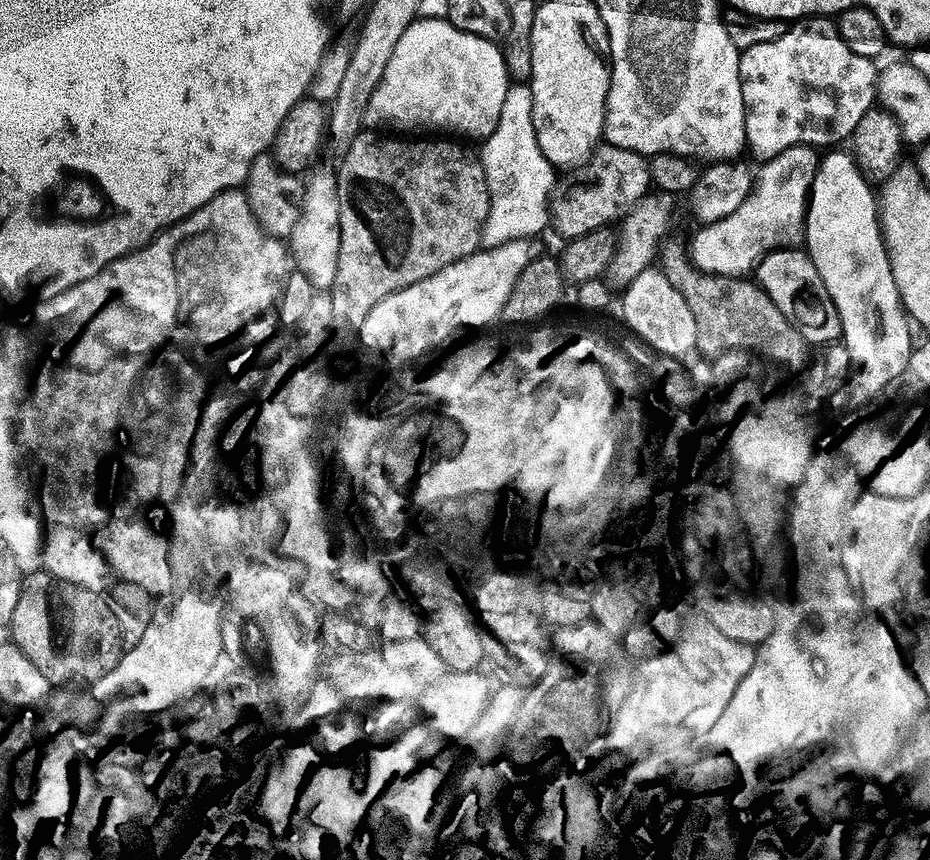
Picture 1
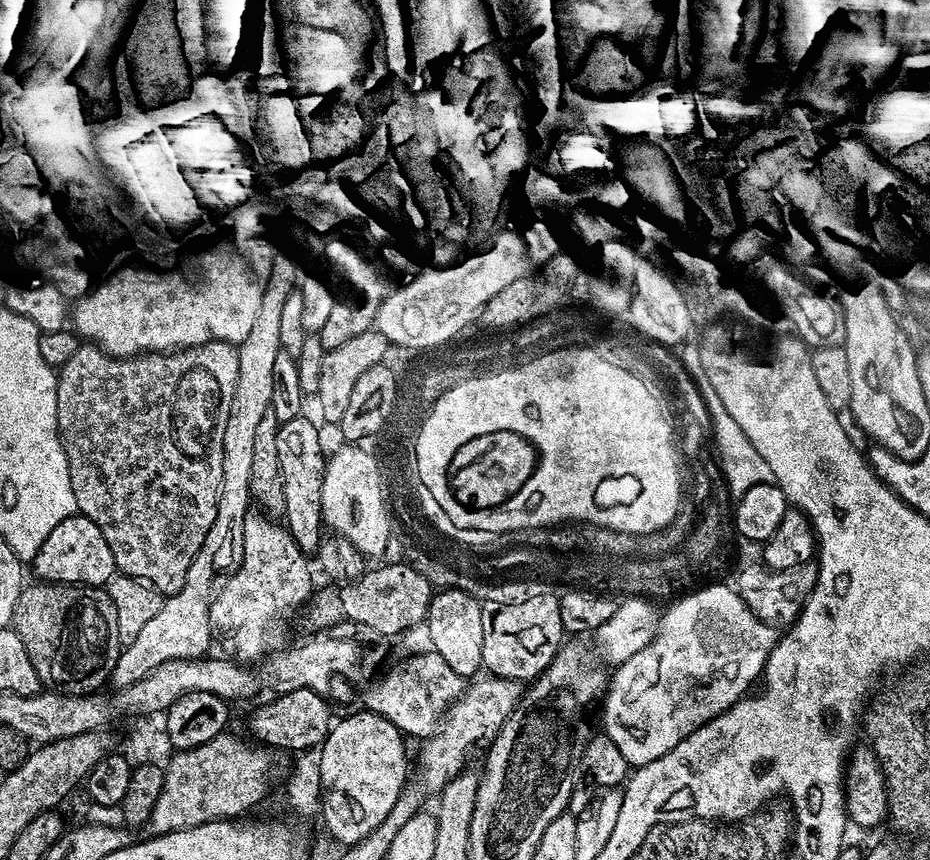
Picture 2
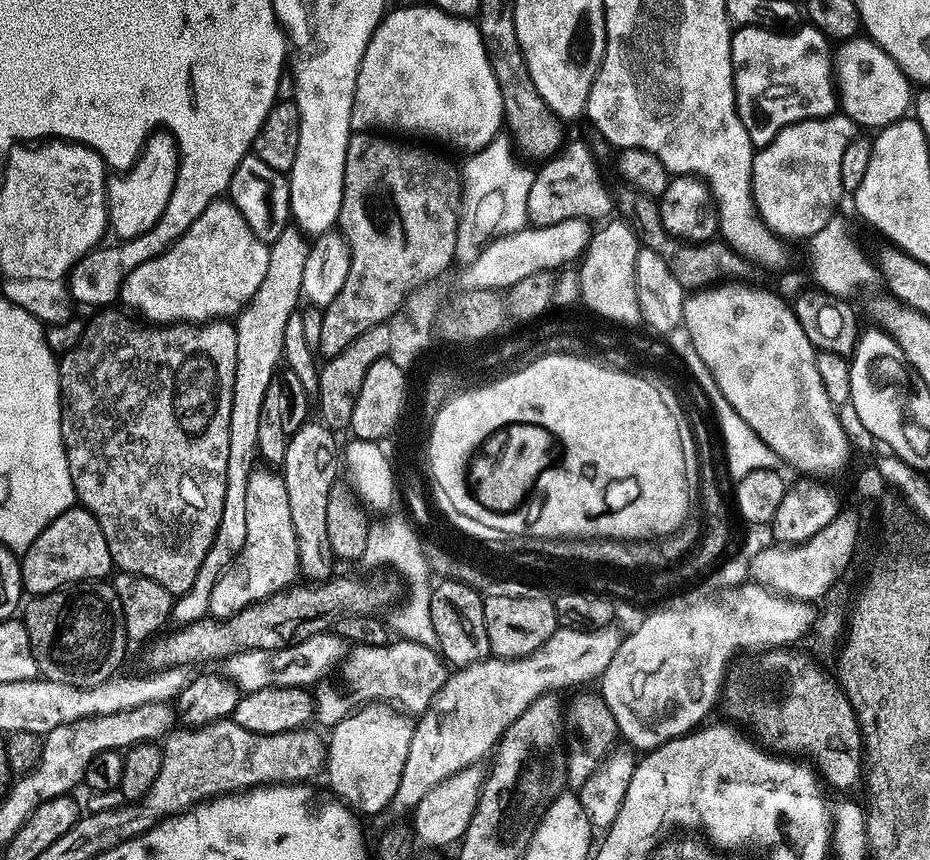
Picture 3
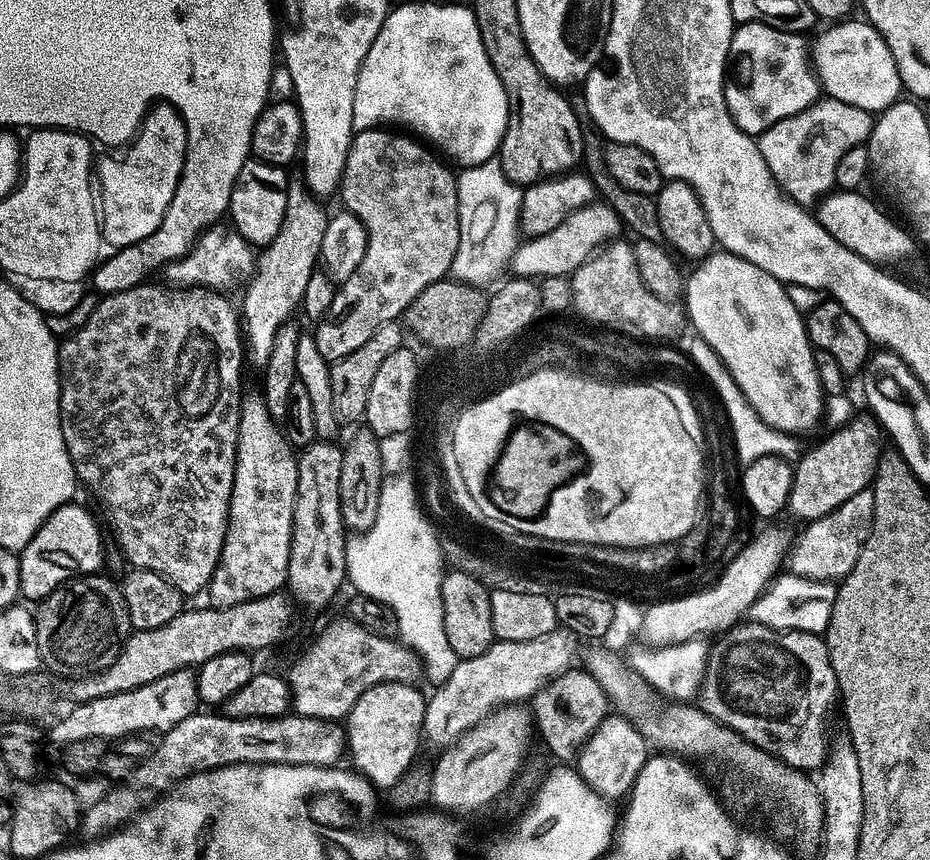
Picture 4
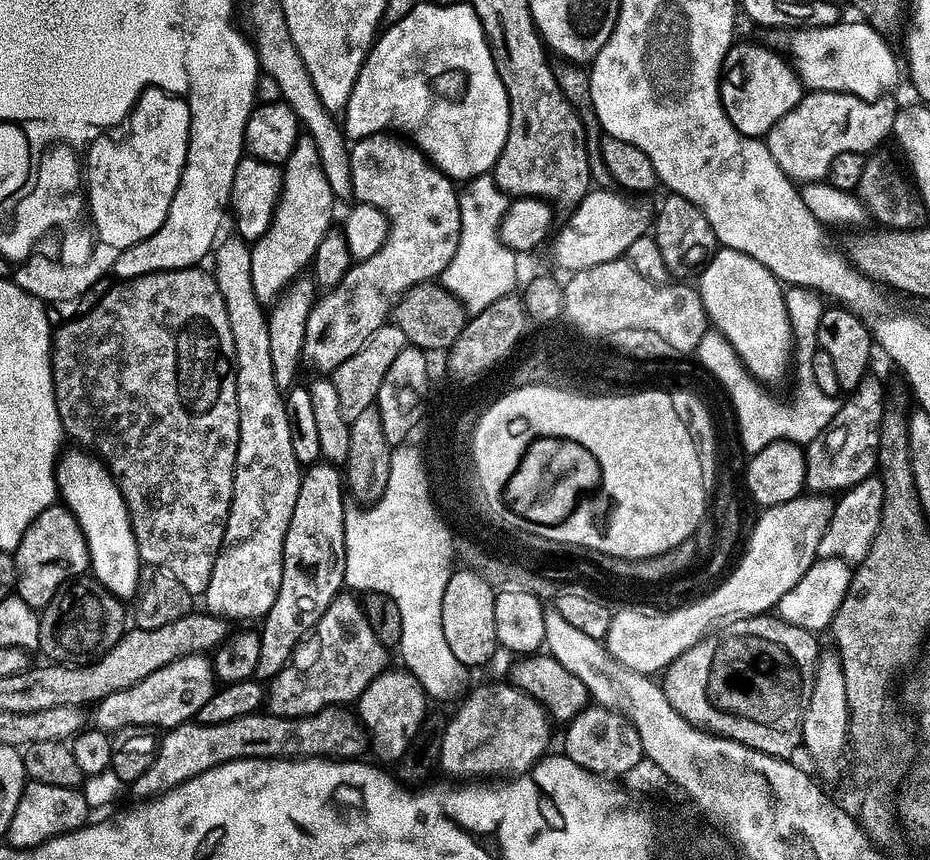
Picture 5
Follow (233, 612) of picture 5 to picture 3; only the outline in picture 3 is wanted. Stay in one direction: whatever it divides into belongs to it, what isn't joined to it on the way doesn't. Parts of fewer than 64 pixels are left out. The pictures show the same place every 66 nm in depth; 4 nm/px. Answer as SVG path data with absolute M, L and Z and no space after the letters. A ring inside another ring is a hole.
M254 470L246 494L246 546L240 557L228 567L228 573L218 582L216 590L219 594L212 598L211 615L216 618L225 615L223 595L228 596L229 609L232 612L240 612L250 604L256 604L259 600L269 600L274 594L286 591L300 579L298 534L294 534L294 518L290 518L290 494L286 490L286 482L279 471Z

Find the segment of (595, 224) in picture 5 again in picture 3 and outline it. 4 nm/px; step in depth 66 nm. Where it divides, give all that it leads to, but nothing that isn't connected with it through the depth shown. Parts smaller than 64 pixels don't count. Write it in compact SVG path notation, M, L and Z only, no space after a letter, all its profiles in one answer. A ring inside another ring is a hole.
M572 220L545 228L532 226L514 235L500 237L493 240L474 263L463 269L461 287L465 291L504 292L534 274L542 274L543 271L555 273L557 270L567 269L575 265L588 251L588 243L592 241L593 235L594 228L589 221Z

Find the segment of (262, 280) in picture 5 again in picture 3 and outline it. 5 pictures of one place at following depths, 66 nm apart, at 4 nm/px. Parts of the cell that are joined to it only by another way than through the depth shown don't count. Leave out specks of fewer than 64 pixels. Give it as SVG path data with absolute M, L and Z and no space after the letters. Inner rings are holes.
M290 226L270 246L270 270L266 270L266 279L258 294L254 294L251 304L240 313L234 327L238 334L238 374L234 374L234 410L230 414L230 466L228 467L228 485L226 486L226 502L222 510L222 526L214 538L214 546L210 546L210 554L206 554L206 562L202 562L202 570L198 570L198 578L194 586L186 595L175 601L171 619L177 625L193 624L205 619L212 611L212 598L217 595L218 582L228 573L228 567L240 557L246 546L246 494L247 486L258 461L258 422L262 422L262 406L266 402L266 394L270 386L277 383L278 373L284 360L284 339L286 326L290 318L294 317L300 302L305 299L303 292L303 278L305 277L306 260L309 252L309 241L305 233Z

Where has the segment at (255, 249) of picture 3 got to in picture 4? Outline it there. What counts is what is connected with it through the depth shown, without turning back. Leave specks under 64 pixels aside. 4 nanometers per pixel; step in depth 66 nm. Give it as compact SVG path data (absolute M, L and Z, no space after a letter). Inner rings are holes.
M213 226L196 241L192 251L166 269L167 283L180 290L207 288L210 292L227 293L236 283L247 281L256 271L258 256L251 244L246 243L231 227Z

